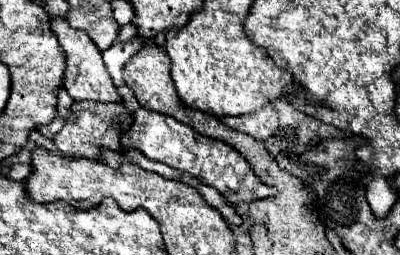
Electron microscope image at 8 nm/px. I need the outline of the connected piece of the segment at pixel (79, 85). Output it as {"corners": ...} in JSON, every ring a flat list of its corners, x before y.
{"corners":[[50,18,50,28,56,34,62,50,64,50,64,58,66,58,66,70,64,70,64,88,66,92,74,98,74,100,94,100,94,102,110,103,118,102,121,98,118,95,117,88,104,66,102,54,98,50,98,46,90,40,88,34,84,34,84,30,76,30,68,24,66,18]]}

